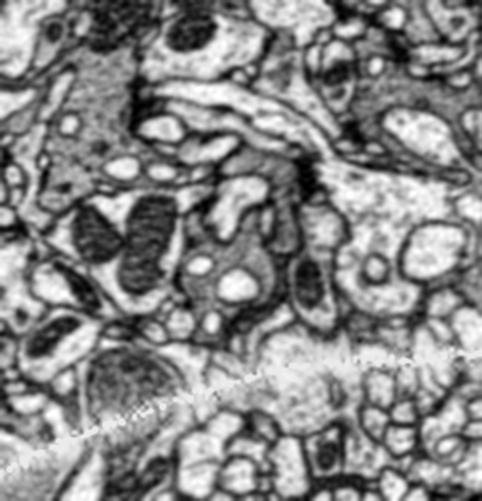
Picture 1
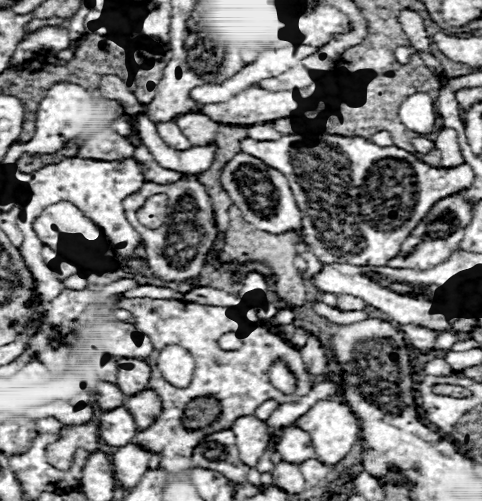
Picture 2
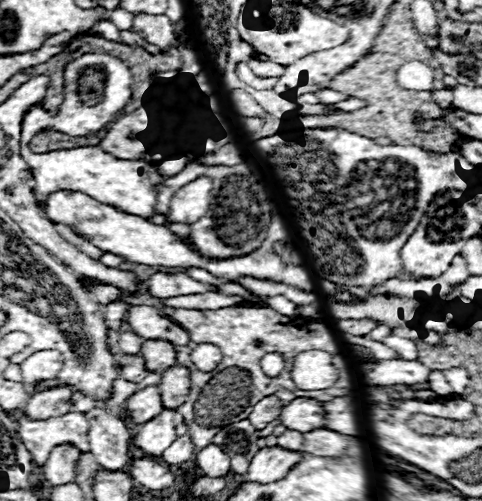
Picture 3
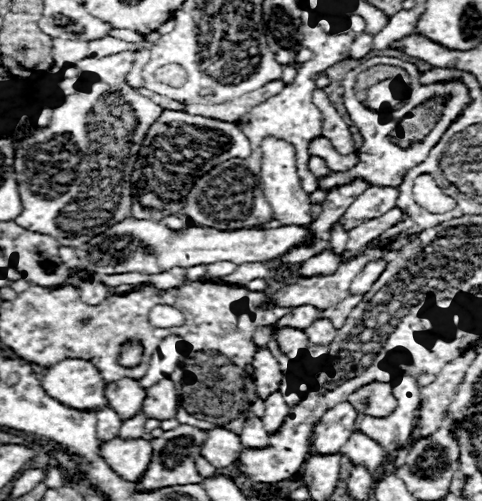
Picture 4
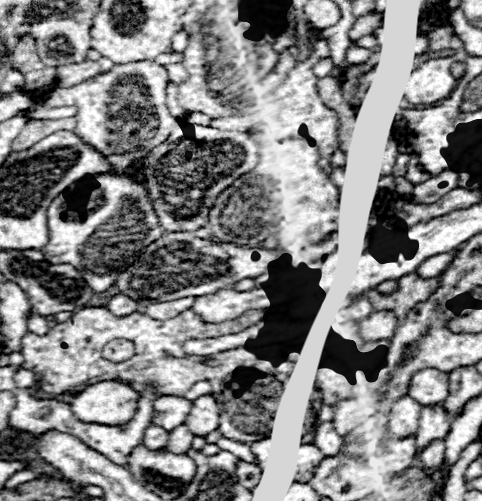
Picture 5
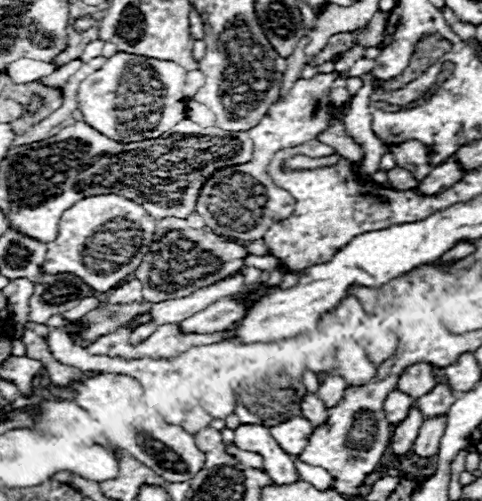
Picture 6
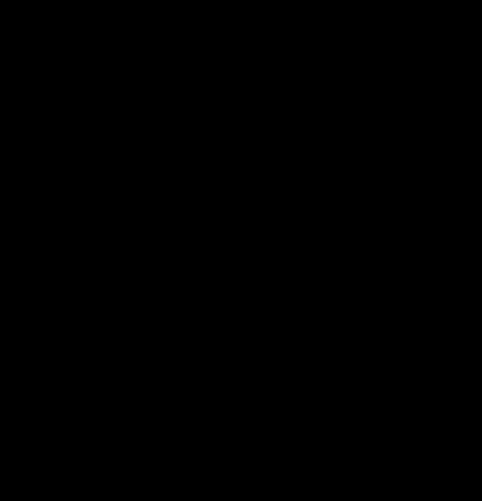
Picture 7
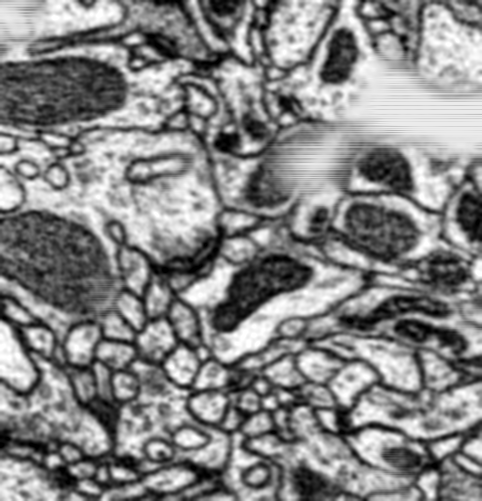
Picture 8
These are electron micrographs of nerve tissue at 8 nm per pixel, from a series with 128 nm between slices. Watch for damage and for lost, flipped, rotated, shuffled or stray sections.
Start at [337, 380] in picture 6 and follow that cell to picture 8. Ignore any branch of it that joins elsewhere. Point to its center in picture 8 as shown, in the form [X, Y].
[180, 365]

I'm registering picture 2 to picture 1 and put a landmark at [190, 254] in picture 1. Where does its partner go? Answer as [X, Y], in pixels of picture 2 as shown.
[291, 220]

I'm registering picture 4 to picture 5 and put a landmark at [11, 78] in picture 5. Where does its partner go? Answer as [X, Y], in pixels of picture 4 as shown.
[0, 38]

